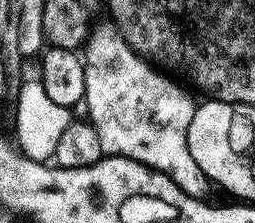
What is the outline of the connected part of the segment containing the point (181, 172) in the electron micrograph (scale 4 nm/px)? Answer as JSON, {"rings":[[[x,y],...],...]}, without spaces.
{"rings":[[[108,23],[94,27],[87,36],[89,52],[93,56],[102,56],[105,60],[85,60],[85,98],[84,107],[89,107],[88,119],[99,134],[102,153],[122,156],[154,168],[156,172],[171,177],[188,196],[208,197],[211,181],[203,174],[189,149],[189,127],[195,107],[195,100],[173,89],[174,81],[166,78],[154,65],[141,59],[131,51],[127,42],[119,35],[116,27]]]}

